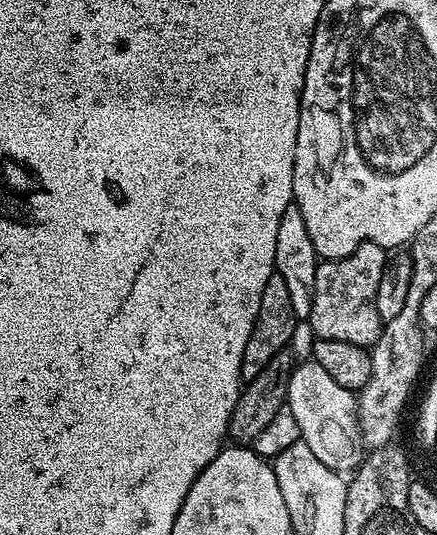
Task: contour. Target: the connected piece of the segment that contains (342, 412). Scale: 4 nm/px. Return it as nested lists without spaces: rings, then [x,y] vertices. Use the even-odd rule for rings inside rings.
[[[313,358],[299,364],[302,365],[299,368],[297,365],[291,371],[290,381],[286,387],[286,403],[289,404],[293,417],[296,418],[301,443],[306,444],[308,450],[312,450],[312,454],[316,454],[316,458],[320,458],[320,462],[324,462],[324,466],[328,466],[333,472],[353,473],[364,459],[362,434],[358,431],[358,401],[355,393],[349,388],[340,386],[340,382],[335,382],[324,370],[324,366],[317,364]]]

